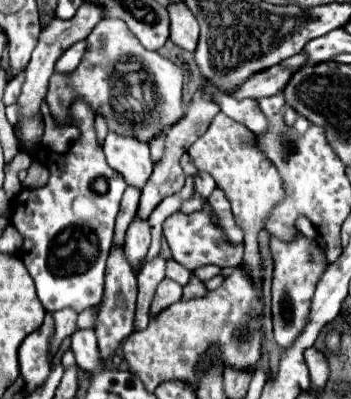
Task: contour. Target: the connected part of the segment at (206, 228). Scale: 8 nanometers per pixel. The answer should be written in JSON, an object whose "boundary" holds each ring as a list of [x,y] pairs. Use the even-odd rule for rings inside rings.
{"boundary":[[[201,210],[193,212],[193,214],[177,212],[165,220],[163,235],[171,246],[173,258],[179,264],[183,264],[187,270],[195,270],[205,264],[217,264],[221,268],[229,268],[229,266],[239,266],[243,260],[243,244],[237,244],[237,246],[229,244],[225,240],[223,232],[213,222],[213,216],[209,212],[201,212]]]}

